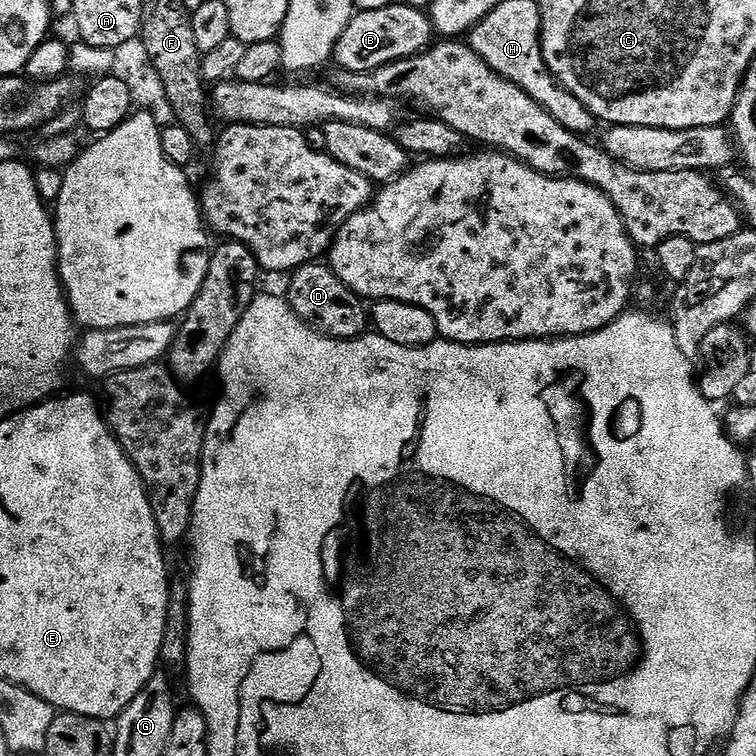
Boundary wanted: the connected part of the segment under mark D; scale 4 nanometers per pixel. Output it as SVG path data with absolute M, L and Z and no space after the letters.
M327 263L304 264L291 273L289 280L292 281L289 282L286 293L288 305L294 310L294 314L311 328L326 336L332 336L335 340L358 340L369 331L369 305L357 292L351 292L334 275Z

